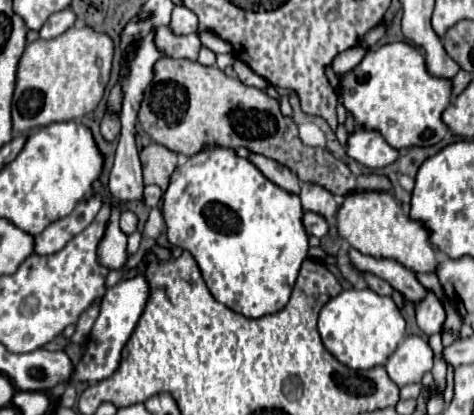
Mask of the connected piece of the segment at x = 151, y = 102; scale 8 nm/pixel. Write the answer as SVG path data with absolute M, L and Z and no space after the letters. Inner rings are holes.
M160 57L154 63L154 79L142 97L138 121L152 141L174 153L190 157L204 145L228 149L246 147L292 169L300 181L318 183L330 193L344 197L352 191L390 191L392 183L386 175L354 175L348 165L326 149L308 147L300 141L298 129L290 117L280 113L276 99L256 87L244 85L238 77L228 77L218 67L204 67L188 59Z

